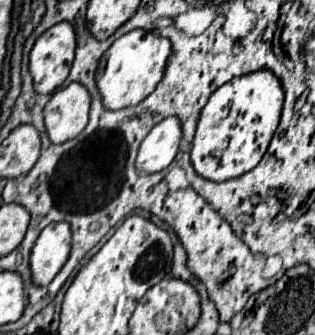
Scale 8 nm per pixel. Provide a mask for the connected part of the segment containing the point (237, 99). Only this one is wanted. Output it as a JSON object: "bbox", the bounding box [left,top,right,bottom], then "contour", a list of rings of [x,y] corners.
{"bbox":[190,69,282,181],"contour":[[[268,69],[252,71],[252,75],[238,75],[216,89],[200,113],[190,149],[190,159],[196,173],[210,181],[228,181],[254,169],[280,123],[282,103],[282,83]]]}

